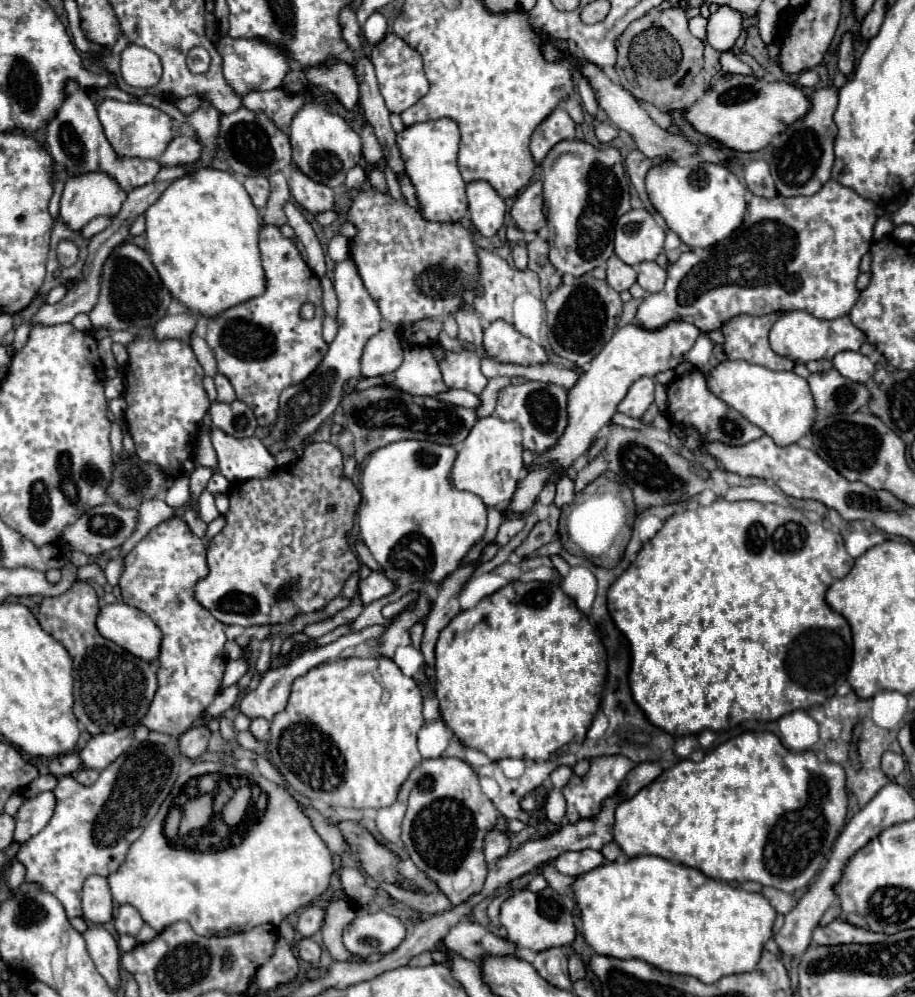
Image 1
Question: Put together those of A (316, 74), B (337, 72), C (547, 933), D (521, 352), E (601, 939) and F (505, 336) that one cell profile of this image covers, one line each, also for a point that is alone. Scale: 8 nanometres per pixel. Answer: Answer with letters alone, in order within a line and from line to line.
A B
C
D F
E

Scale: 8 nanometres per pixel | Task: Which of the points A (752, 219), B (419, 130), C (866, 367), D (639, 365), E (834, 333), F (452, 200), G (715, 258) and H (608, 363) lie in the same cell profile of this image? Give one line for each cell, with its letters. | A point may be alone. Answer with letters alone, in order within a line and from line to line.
A G
B F
C
D H
E

